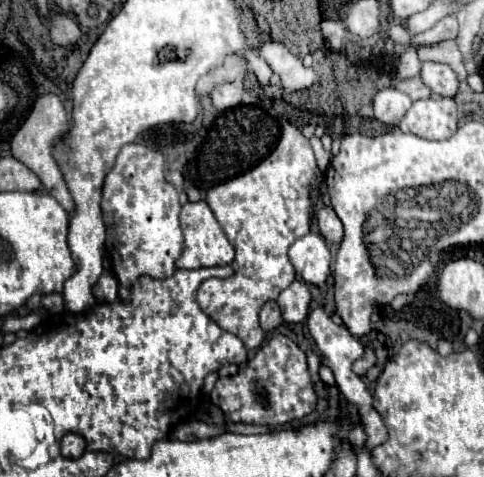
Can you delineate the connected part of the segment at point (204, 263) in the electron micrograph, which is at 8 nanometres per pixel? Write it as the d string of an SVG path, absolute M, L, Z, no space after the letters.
M187 201L183 205L183 209L181 209L179 221L181 221L183 237L185 237L183 253L175 261L175 265L179 269L199 269L199 267L213 267L213 265L229 265L233 261L235 251L233 251L231 243L227 241L227 237L221 231L221 227L219 227L213 211L209 209L209 205L205 201L197 201L197 203Z

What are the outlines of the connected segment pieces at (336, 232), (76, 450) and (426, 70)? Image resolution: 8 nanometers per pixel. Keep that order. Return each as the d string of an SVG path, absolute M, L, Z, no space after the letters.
M321 207L317 211L317 221L319 221L319 231L327 243L339 245L343 241L343 223L339 221L333 207Z
M67 433L61 441L61 453L69 459L79 459L85 453L85 439L77 433Z
M423 63L421 65L421 77L425 81L425 85L441 95L441 97L457 97L457 87L459 87L459 79L453 73L453 69L449 65L443 63Z

